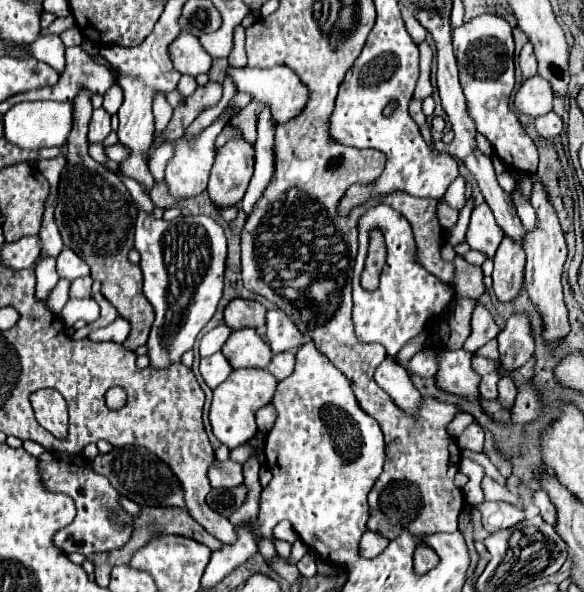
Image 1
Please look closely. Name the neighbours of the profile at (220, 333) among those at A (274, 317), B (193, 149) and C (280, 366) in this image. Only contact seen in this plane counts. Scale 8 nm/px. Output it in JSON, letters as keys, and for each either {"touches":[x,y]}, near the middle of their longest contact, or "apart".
{"A":"apart","B":"apart","C":"apart"}

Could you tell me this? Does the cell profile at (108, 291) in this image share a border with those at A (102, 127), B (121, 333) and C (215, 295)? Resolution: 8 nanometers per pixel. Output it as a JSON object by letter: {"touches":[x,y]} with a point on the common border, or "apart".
{"A":{"touches":[88,126]},"B":{"touches":[129,326]},"C":{"touches":[147,301]}}

